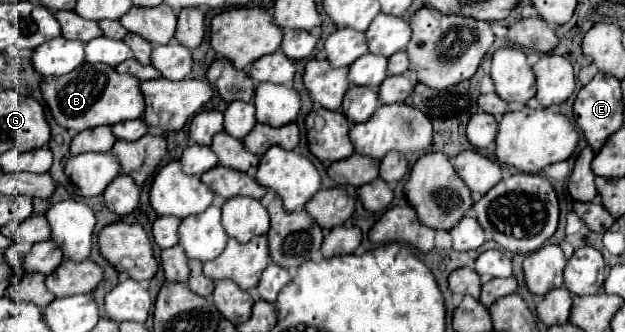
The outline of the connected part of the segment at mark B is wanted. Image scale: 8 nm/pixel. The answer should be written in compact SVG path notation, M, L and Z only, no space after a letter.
M84 63L64 77L44 77L40 91L54 121L72 131L86 131L98 125L116 125L120 121L140 119L144 113L140 81L132 75L120 75L114 67L102 63Z

